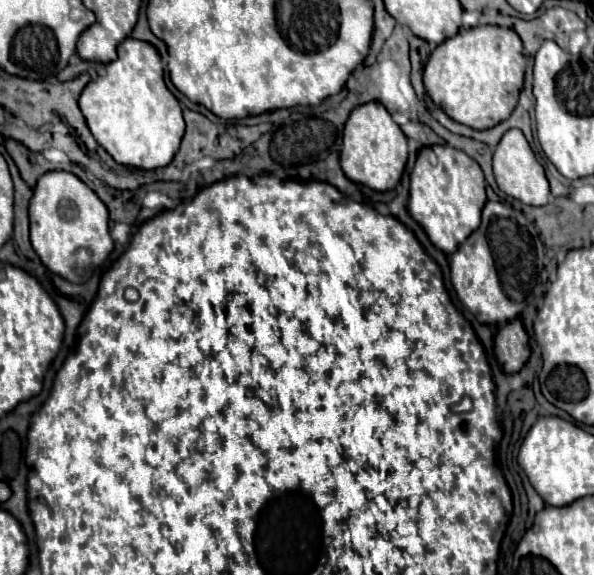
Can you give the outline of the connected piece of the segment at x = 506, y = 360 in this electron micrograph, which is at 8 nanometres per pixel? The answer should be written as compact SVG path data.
M518 318L514 322L506 322L506 326L500 326L494 340L494 350L506 374L514 374L526 364L530 356L528 334Z

